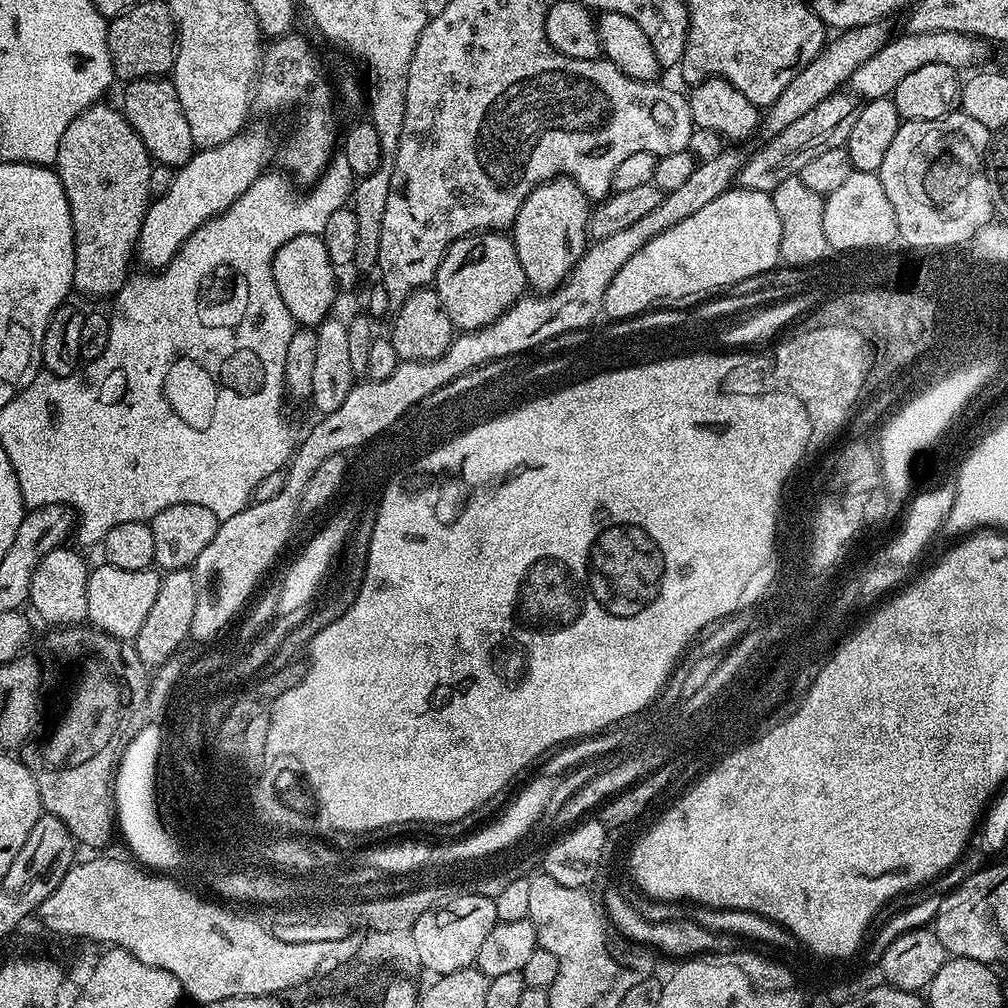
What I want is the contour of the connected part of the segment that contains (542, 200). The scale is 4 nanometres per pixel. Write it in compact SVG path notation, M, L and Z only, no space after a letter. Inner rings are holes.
M556 176L545 184L539 184L526 202L522 202L510 235L518 262L522 262L522 270L528 279L528 288L533 293L554 291L572 273L590 243L589 211L588 195L569 176Z

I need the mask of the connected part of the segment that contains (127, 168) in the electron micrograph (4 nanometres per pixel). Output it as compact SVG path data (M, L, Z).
M97 102L92 104L82 114L78 114L78 118L74 118L74 122L70 122L70 126L66 126L66 134L62 134L62 142L58 146L58 154L56 155L55 170L60 176L62 186L66 190L66 198L70 206L70 218L74 226L74 278L72 279L73 289L78 293L81 292L84 296L108 296L115 297L116 293L122 290L122 286L130 279L130 271L132 260L134 264L134 253L136 243L140 237L142 230L142 222L144 215L148 213L150 203L150 170L153 167L154 161L149 156L146 146L142 142L142 138L134 130L134 126L130 126L130 122L125 118L123 111L119 107L111 108L105 102Z

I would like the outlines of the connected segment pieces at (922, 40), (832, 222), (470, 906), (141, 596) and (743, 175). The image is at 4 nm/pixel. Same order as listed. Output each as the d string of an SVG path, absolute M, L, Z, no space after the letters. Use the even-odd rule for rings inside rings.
M934 30L930 34L914 34L907 31L904 36L893 35L887 44L874 54L874 58L866 58L858 70L854 70L850 81L850 88L857 97L865 101L883 96L891 97L898 82L907 78L918 66L934 66L945 64L957 70L971 69L984 56L985 41L979 36L967 36L950 30Z
M852 171L850 178L838 186L830 195L824 197L822 227L826 230L829 249L837 253L851 252L852 249L875 250L884 248L891 240L897 239L894 206L882 190L882 182L875 172Z
M463 899L449 905L444 912L424 916L416 925L416 943L419 948L415 959L426 971L436 976L445 976L454 970L462 970L475 965L478 949L490 930L497 924L496 907L481 899Z
M100 562L97 568L95 565L88 574L87 623L93 624L97 633L119 640L135 641L138 630L142 630L142 622L146 622L146 614L150 614L150 606L154 606L160 577L161 573L152 568L122 570L107 562Z
M841 90L826 97L822 102L818 102L818 106L814 106L814 110L809 110L808 113L802 114L802 118L790 122L786 130L765 139L765 144L749 160L747 157L741 163L739 187L771 194L780 183L786 182L786 178L799 176L802 166L806 166L806 162L814 158L814 154L822 154L822 150L845 147L859 113L860 104L857 97L847 91Z

